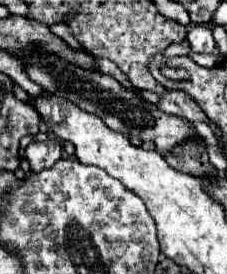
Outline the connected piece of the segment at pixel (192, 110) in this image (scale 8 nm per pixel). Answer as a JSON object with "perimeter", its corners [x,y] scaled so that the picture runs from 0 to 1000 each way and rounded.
{"perimeter":[[[749,328],[749,336],[731,336],[714,350],[696,394],[714,409],[731,409],[731,416],[793,423],[793,431],[811,431],[828,445],[881,445],[881,438],[899,445],[907,438],[925,453],[925,438],[890,416],[890,401],[855,372],[837,372],[837,358],[819,358],[819,343],[802,343],[802,328]]]}

